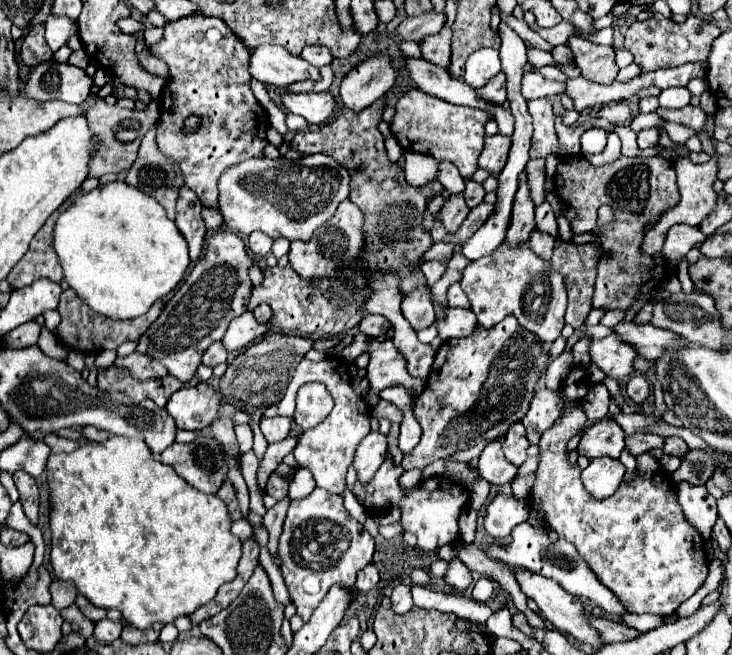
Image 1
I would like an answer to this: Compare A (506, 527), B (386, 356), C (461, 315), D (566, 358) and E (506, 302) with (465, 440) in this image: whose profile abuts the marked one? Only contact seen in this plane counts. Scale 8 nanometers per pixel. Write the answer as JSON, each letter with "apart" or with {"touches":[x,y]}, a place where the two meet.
{"A":"apart","B":{"touches":[423,389]},"C":{"touches":[463,336]},"D":{"touches":[546,369]},"E":{"touches":[519,325]}}

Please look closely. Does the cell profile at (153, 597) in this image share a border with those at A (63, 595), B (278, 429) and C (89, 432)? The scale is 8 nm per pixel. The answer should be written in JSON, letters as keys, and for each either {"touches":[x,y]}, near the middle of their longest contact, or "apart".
{"A":{"touches":[69,581]},"B":"apart","C":{"touches":[97,441]}}

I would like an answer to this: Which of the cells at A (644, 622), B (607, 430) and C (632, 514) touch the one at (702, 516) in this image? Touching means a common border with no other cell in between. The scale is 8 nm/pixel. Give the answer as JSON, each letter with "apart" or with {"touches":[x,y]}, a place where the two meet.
{"A":"apart","B":"apart","C":{"touches":[685,516]}}

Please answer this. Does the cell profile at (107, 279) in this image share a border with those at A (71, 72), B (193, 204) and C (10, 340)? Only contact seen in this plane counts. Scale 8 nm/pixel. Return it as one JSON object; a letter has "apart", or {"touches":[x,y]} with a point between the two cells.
{"A":"apart","B":{"touches":[183,239]},"C":"apart"}

